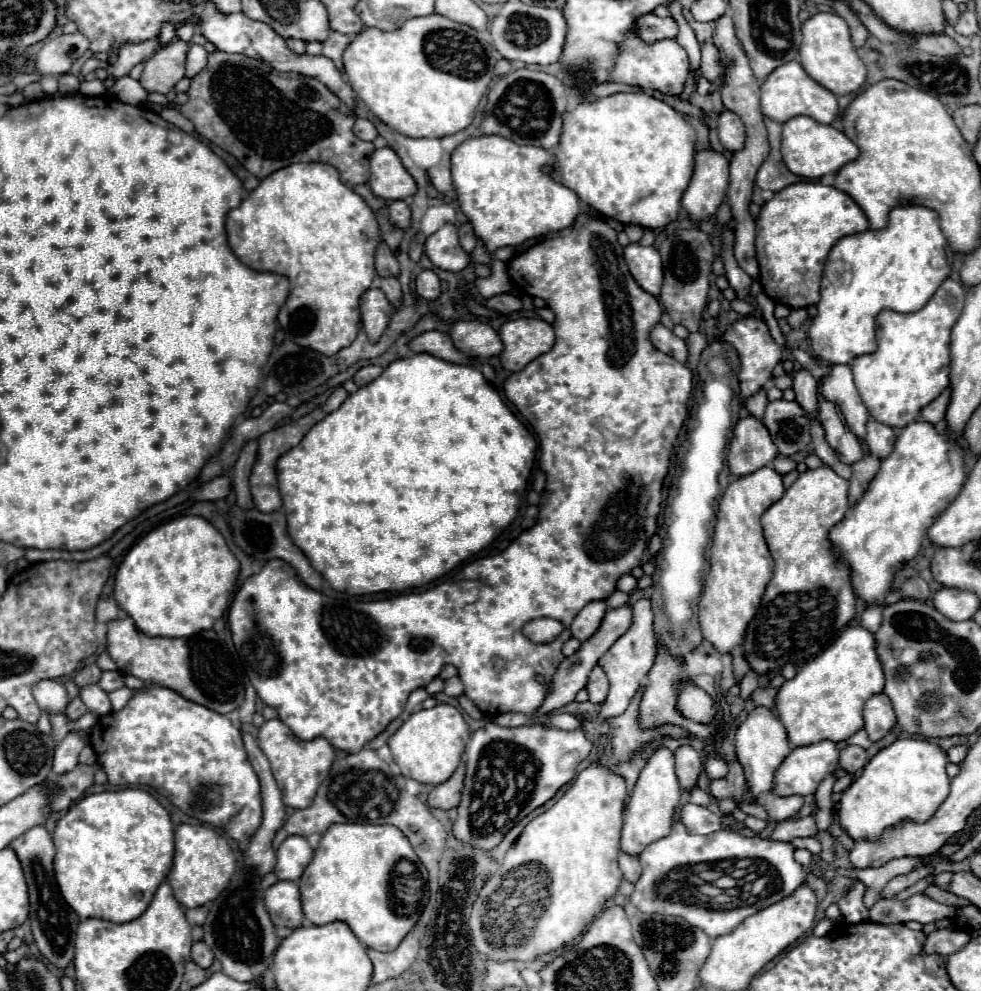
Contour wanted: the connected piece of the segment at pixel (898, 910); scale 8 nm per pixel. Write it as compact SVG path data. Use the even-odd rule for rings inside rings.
M914 895L906 901L880 899L870 909L872 923L906 923L906 921L930 923L930 921L938 921L942 917L954 919L956 907L938 903L926 895Z

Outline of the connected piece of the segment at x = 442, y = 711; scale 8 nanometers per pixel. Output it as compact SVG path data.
M440 703L432 709L422 709L418 713L412 713L404 721L404 725L388 739L388 747L392 751L394 763L400 767L404 777L410 777L418 783L438 785L444 783L456 771L468 739L470 739L470 729L462 713L448 703Z

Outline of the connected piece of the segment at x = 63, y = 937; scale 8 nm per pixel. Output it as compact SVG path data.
M38 825L38 827L28 829L18 839L14 839L14 843L10 843L10 847L18 855L18 859L22 863L22 869L24 869L24 875L26 875L26 881L28 881L30 925L32 925L34 941L40 949L42 957L46 957L52 967L66 969L74 959L74 935L76 935L76 927L78 927L80 919L68 907L68 903L62 899L62 895L60 895L60 901L58 901L58 885L56 885L54 871L52 871L52 859L54 859L52 837L42 825Z

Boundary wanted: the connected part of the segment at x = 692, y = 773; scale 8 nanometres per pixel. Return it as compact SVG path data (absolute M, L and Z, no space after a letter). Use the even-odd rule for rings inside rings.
M682 745L674 751L674 759L676 759L676 775L680 785L690 791L702 771L702 757L696 749L692 749L690 745Z

